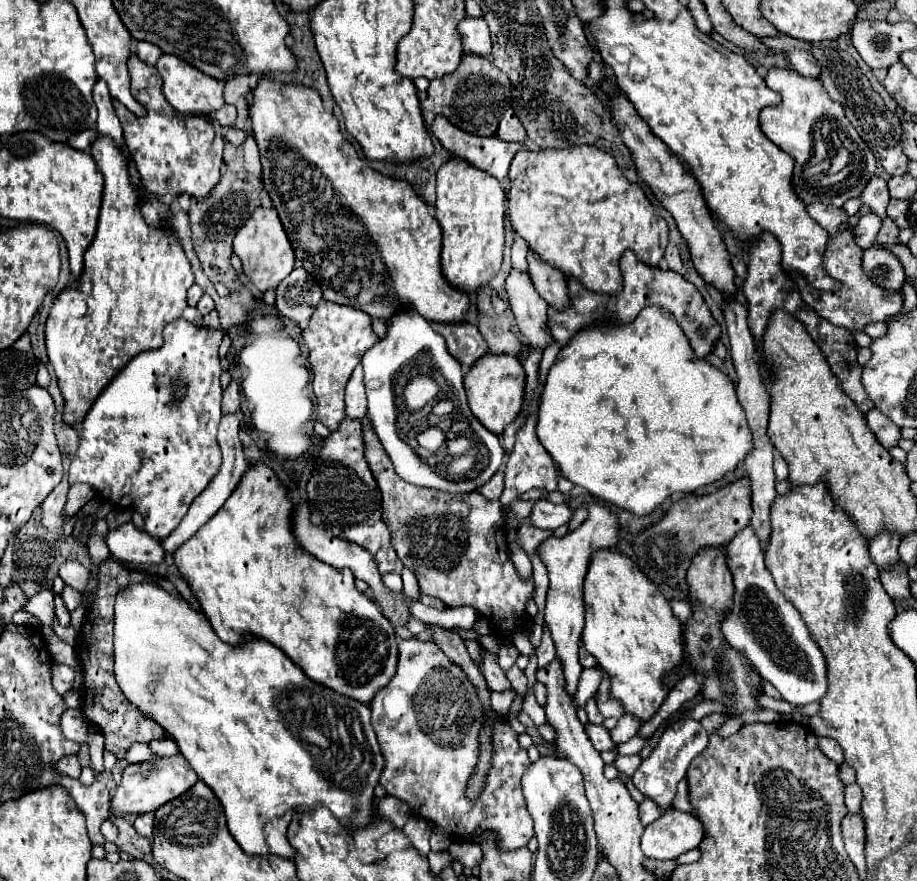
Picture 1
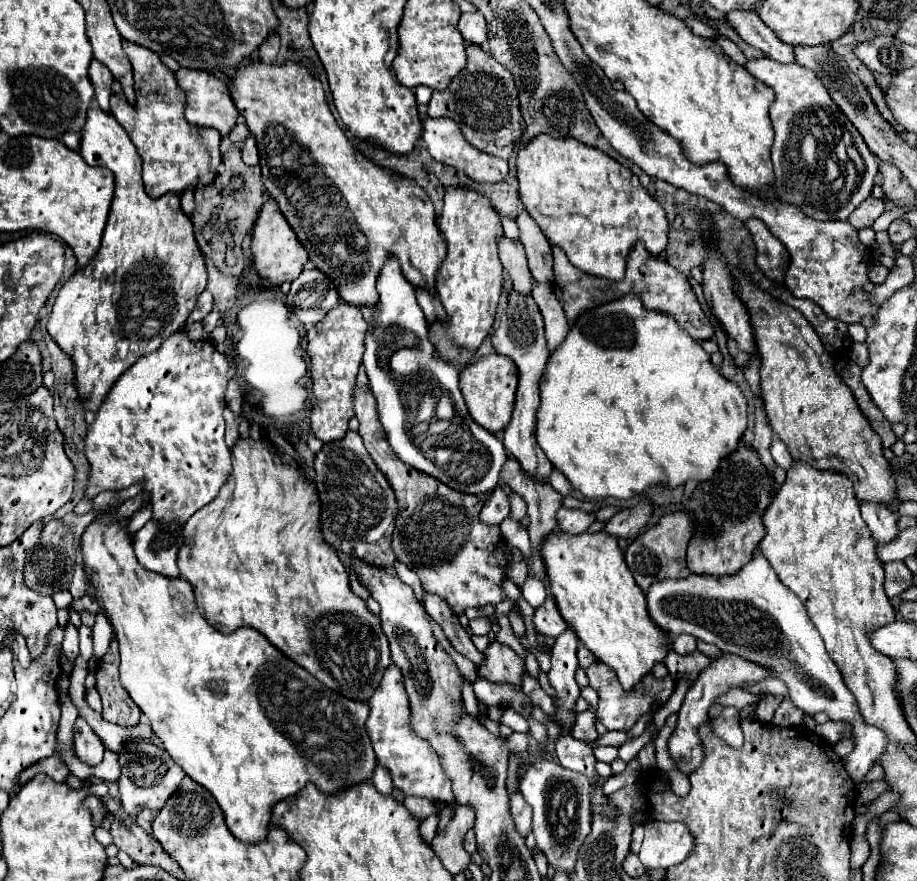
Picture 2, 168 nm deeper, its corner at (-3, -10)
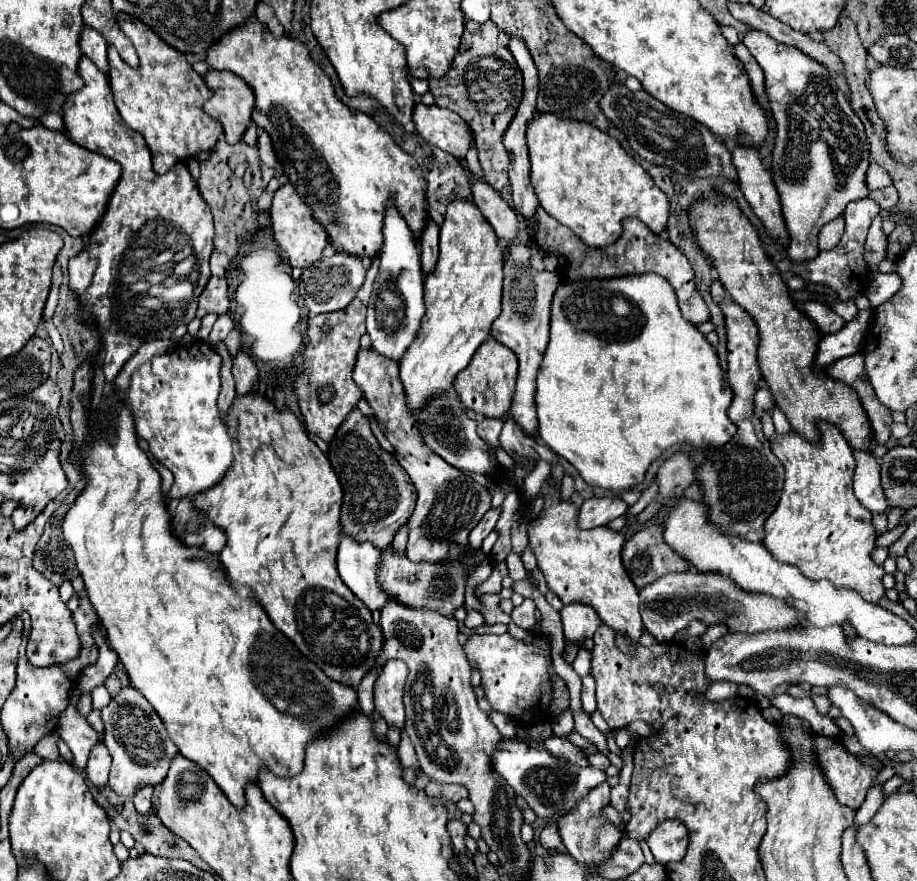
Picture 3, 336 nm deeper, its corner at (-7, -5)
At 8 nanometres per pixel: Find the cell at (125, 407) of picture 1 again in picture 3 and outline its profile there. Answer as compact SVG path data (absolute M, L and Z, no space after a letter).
M194 341L190 347L176 347L174 351L168 351L144 363L138 371L134 371L130 389L124 395L124 403L134 415L138 437L146 439L150 451L156 453L156 459L174 473L174 485L168 493L168 499L194 497L214 487L232 465L230 435L216 407L216 399L220 393L220 365L222 359L208 343Z

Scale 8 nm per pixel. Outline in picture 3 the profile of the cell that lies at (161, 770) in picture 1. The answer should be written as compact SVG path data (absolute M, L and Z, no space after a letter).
M124 687L112 701L102 709L104 721L104 745L112 755L110 787L120 797L132 797L142 785L158 785L164 781L170 761L178 753L178 747L168 737L168 731L148 703L148 699L138 693L136 687Z

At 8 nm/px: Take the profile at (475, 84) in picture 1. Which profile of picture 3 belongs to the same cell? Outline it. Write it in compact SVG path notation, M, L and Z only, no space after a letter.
M466 21L462 43L450 71L442 79L428 79L428 85L438 107L450 107L450 111L458 113L470 125L476 137L484 179L496 191L502 191L502 187L508 185L510 167L510 155L502 145L502 135L522 99L522 73L510 49L500 43L498 33L492 21Z

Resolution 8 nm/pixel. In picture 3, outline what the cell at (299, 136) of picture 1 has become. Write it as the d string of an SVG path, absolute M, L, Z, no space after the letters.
M252 15L246 27L238 27L238 31L234 31L234 35L226 35L218 47L210 47L206 53L206 63L212 69L226 69L240 75L254 89L254 123L270 133L278 161L284 167L284 175L298 187L300 195L312 207L314 217L326 227L328 241L334 243L336 251L352 253L358 257L374 257L380 253L386 201L392 193L396 197L396 207L404 215L412 233L416 237L422 233L426 225L426 179L416 159L402 151L392 141L390 133L376 125L370 115L358 109L350 109L338 99L330 77L312 61L310 51L302 41L288 35L274 37L272 31L262 25L256 15Z

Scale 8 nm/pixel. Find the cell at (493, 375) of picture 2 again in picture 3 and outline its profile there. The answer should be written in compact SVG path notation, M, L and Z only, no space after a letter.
M490 337L474 353L474 359L466 367L466 371L460 371L456 375L454 391L460 397L462 405L476 411L478 415L506 417L506 413L510 409L510 403L512 403L514 387L516 387L516 371L518 371L516 355L508 347L504 347L502 343L498 343L496 339Z

